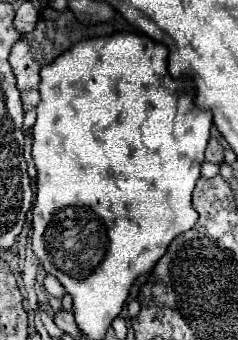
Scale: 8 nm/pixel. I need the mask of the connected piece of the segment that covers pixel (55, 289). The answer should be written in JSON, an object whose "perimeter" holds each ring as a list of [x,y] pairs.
{"perimeter":[[[47,275],[43,283],[46,290],[54,297],[62,298],[66,294],[62,284],[56,277],[52,275]]]}

